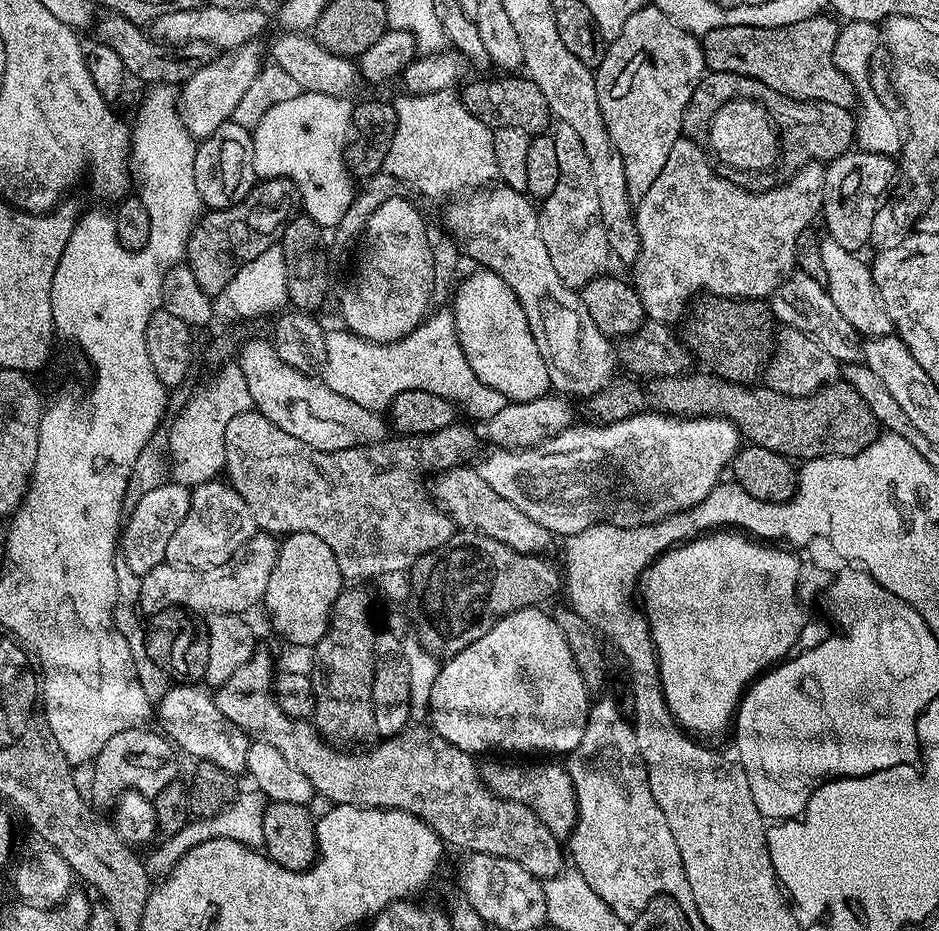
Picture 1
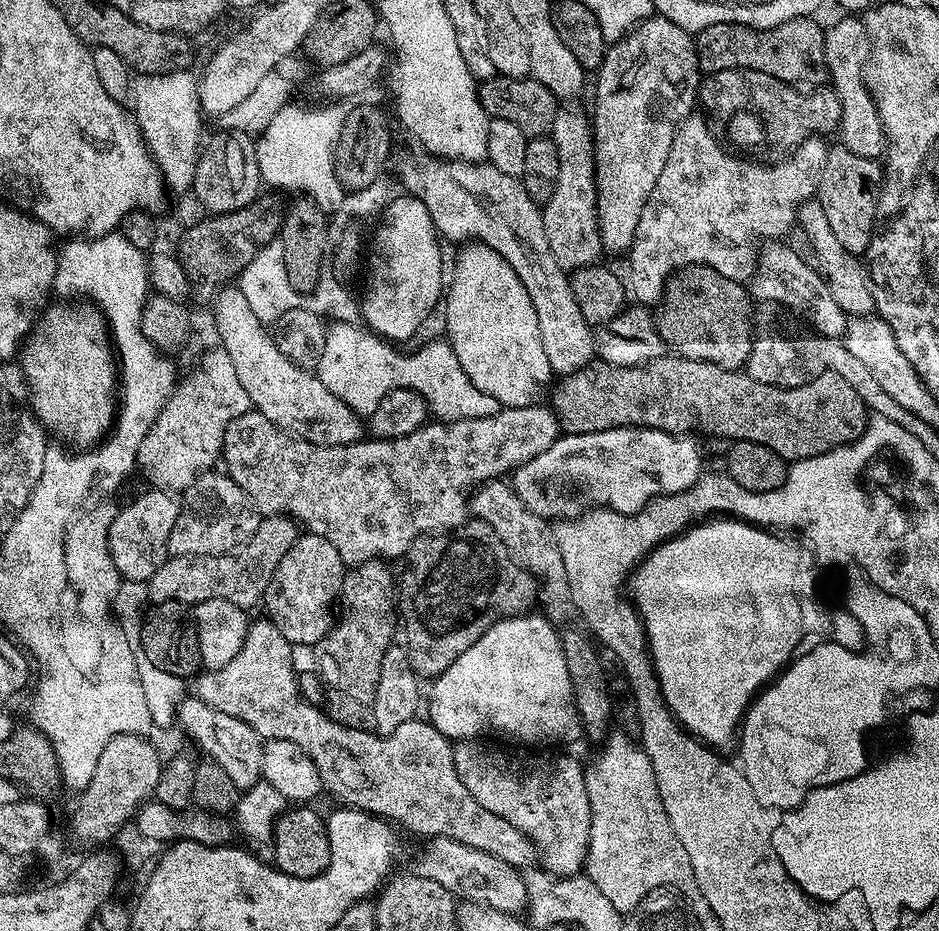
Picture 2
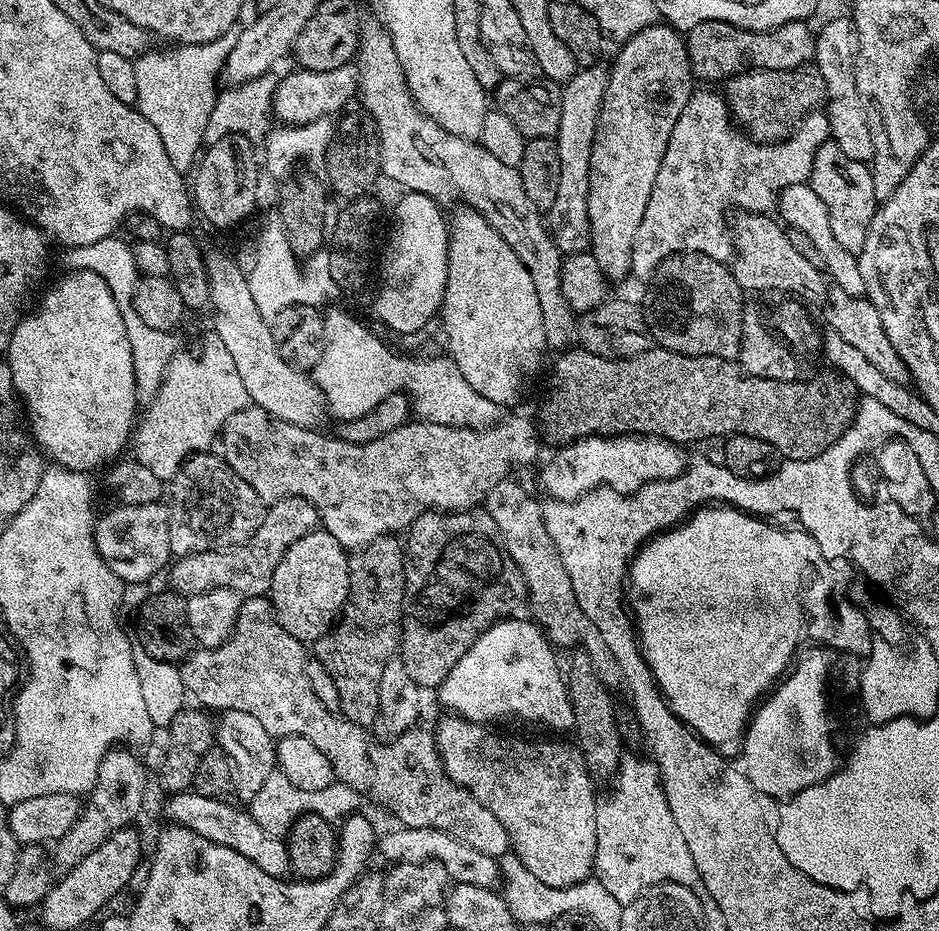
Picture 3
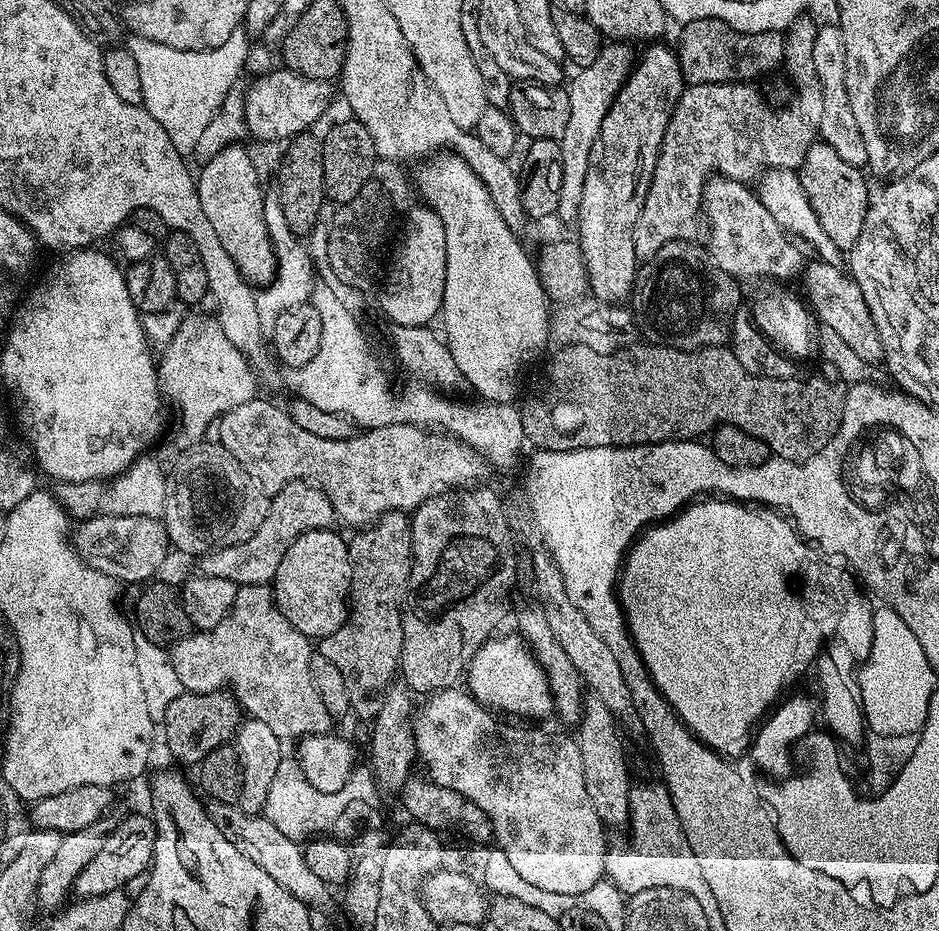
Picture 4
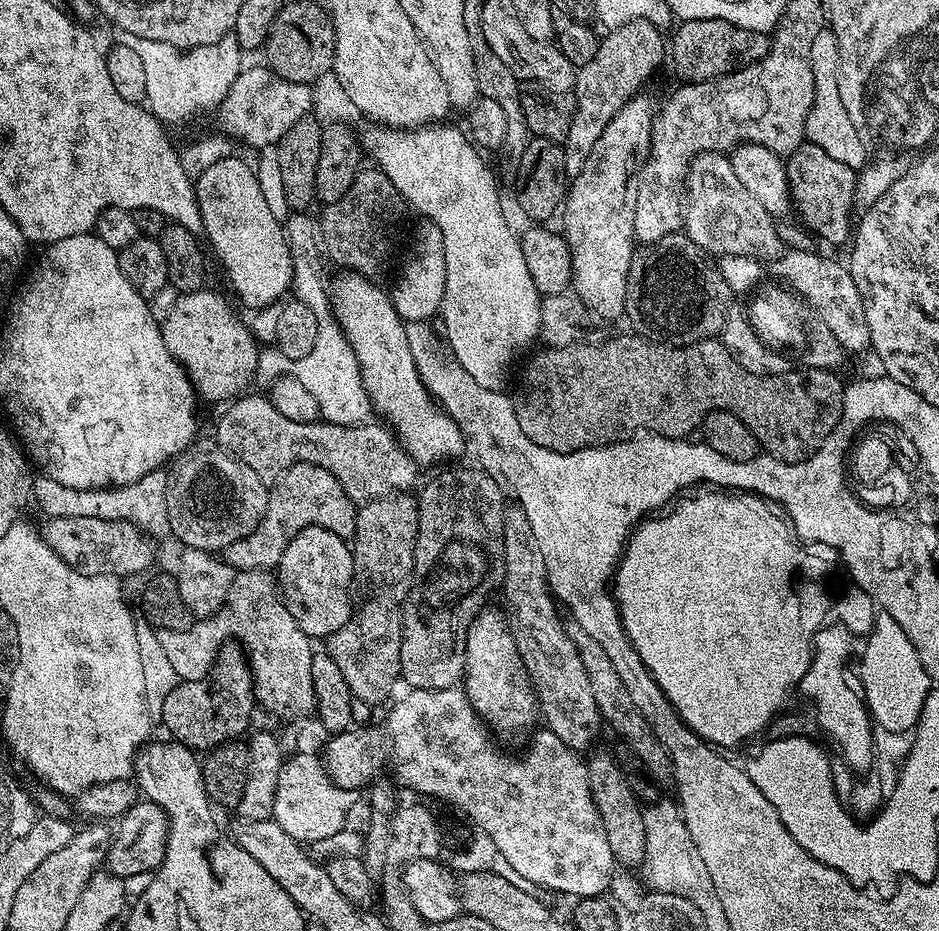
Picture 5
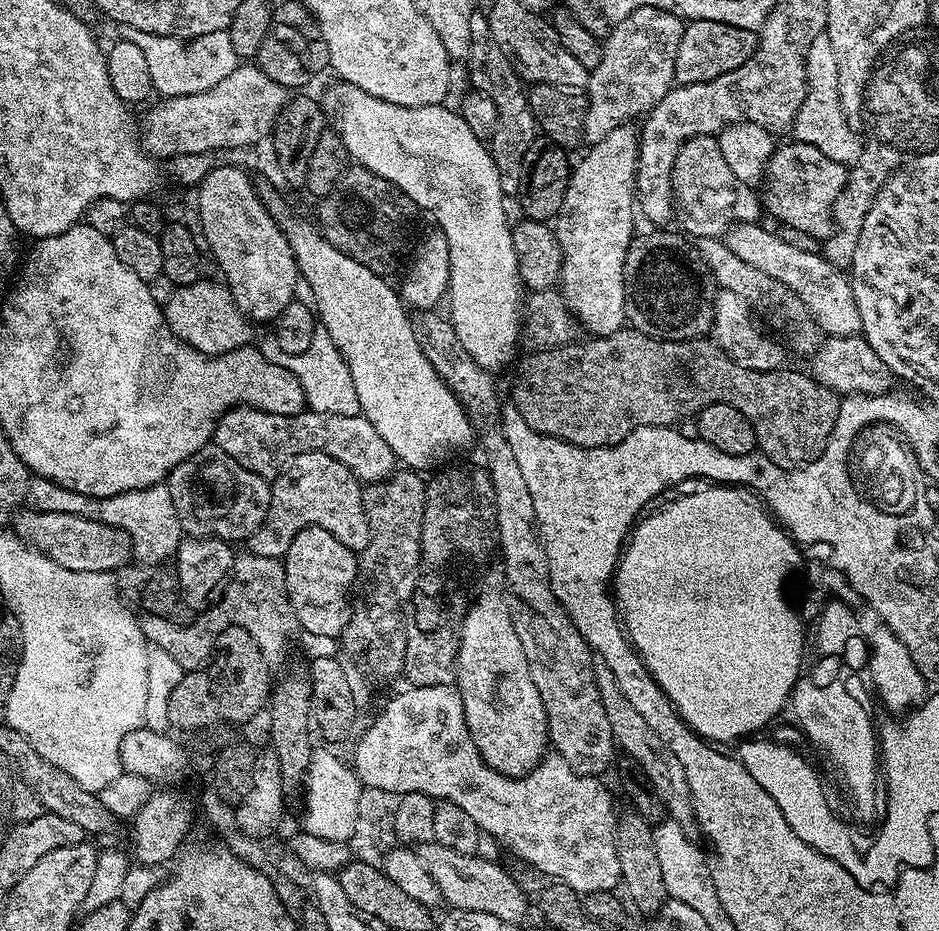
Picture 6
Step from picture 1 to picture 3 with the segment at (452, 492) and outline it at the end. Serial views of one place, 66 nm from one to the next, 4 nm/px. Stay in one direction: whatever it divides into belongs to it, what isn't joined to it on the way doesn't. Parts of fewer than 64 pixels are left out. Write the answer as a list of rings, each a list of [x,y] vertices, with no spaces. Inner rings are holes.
[[[509,478],[489,490],[482,501],[482,508],[490,514],[490,518],[494,518],[500,531],[500,540],[510,558],[514,558],[526,582],[526,608],[532,611],[531,619],[544,629],[545,636],[557,649],[568,648],[586,653],[598,678],[602,678],[609,689],[619,689],[624,679],[620,661],[610,654],[598,626],[594,626],[594,622],[582,614],[582,606],[578,606],[578,598],[574,598],[574,586],[570,586],[570,574],[566,574],[562,554],[558,554],[558,546],[554,546],[554,538],[550,538],[550,530],[546,530],[541,501],[536,501],[515,478]]]

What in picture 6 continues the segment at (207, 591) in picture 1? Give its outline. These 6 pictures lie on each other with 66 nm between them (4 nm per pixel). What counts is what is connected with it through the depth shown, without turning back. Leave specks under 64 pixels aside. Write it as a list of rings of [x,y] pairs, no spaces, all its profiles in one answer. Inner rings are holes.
[[[300,452],[271,481],[272,497],[260,529],[249,536],[246,544],[255,556],[279,560],[290,550],[290,542],[303,528],[318,526],[330,530],[342,546],[359,554],[370,542],[370,526],[364,509],[364,488],[338,458],[325,452]]]

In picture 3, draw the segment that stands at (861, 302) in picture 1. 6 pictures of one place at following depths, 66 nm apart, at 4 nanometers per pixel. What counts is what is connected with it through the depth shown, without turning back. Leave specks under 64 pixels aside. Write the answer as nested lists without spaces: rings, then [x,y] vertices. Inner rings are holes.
[[[811,183],[795,184],[782,189],[778,201],[779,212],[781,216],[779,219],[787,227],[801,231],[810,238],[815,255],[818,258],[820,256],[819,263],[822,265],[827,279],[835,287],[846,290],[846,294],[851,296],[863,297],[865,295],[862,270],[857,253],[846,250],[834,238],[834,230],[830,230],[830,214],[826,214],[826,205],[822,202],[822,198],[818,198],[818,194],[814,194]]]

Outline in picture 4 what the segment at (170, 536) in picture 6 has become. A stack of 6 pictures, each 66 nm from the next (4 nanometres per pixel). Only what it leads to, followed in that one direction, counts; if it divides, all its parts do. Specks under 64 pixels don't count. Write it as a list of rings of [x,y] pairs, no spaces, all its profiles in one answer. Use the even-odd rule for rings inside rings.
[[[145,454],[120,473],[109,480],[87,480],[86,482],[70,482],[61,480],[55,485],[54,495],[64,511],[72,518],[90,516],[141,516],[160,520],[166,506],[166,475],[165,465],[160,465],[152,457]]]

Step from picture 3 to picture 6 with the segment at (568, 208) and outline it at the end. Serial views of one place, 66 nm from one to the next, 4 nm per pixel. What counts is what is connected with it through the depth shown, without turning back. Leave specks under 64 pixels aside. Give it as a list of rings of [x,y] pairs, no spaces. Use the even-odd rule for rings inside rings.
[[[654,6],[634,10],[630,18],[615,21],[603,41],[602,62],[590,69],[586,99],[588,113],[584,116],[585,145],[602,142],[610,130],[626,124],[652,111],[676,84],[674,58],[678,42],[682,42],[685,21],[675,11]]]

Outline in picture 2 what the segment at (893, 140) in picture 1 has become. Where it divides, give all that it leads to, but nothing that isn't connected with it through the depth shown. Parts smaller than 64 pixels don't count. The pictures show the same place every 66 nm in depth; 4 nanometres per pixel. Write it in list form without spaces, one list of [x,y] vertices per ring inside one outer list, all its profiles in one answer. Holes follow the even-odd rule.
[[[844,14],[841,17],[841,20],[834,21],[832,25],[829,23],[824,33],[824,61],[828,67],[828,80],[842,106],[842,118],[838,129],[839,143],[846,150],[850,150],[850,154],[862,154],[862,158],[880,160],[886,152],[886,124],[876,111],[876,103],[864,81],[866,49],[869,47],[868,35],[859,15]]]

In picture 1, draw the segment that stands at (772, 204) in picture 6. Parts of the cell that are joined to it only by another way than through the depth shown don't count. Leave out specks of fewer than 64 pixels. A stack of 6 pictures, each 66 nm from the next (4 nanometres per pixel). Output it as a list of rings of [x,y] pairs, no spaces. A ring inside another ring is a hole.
[[[853,150],[842,154],[836,160],[827,161],[824,169],[824,206],[822,209],[822,224],[828,227],[827,235],[834,242],[838,242],[838,246],[842,246],[846,250],[859,253],[860,247],[867,245],[870,240],[870,230],[874,222],[874,214],[878,205],[881,203],[884,191],[888,188],[888,183],[892,180],[892,175],[897,175],[898,164],[893,157],[886,154],[870,154]]]

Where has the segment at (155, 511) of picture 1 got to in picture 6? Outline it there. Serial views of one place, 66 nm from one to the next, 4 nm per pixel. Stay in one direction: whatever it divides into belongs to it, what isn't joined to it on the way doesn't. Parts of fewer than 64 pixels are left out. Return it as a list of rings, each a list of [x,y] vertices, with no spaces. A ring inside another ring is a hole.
[[[58,510],[24,511],[17,511],[11,517],[11,531],[15,532],[16,537],[23,544],[36,548],[43,556],[50,558],[50,562],[58,562],[58,566],[66,566],[66,570],[115,573],[116,568],[122,567],[127,560],[133,559],[130,538],[119,528],[111,528],[78,513],[62,514]]]

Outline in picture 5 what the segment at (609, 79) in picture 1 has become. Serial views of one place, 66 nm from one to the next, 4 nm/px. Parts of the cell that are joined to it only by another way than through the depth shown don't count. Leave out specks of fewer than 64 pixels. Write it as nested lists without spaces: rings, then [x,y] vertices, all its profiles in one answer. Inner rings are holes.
[[[641,94],[630,98],[614,118],[598,134],[598,142],[590,150],[590,158],[582,166],[577,176],[571,177],[566,189],[566,195],[562,205],[562,217],[564,216],[564,228],[562,235],[570,246],[572,255],[572,282],[571,287],[575,295],[594,314],[600,312],[604,316],[624,316],[626,306],[626,282],[630,274],[630,262],[634,245],[637,243],[634,234],[634,210],[638,202],[638,182],[642,174],[642,166],[648,160],[650,150],[650,138],[652,127],[656,121],[658,100],[647,94]]]

